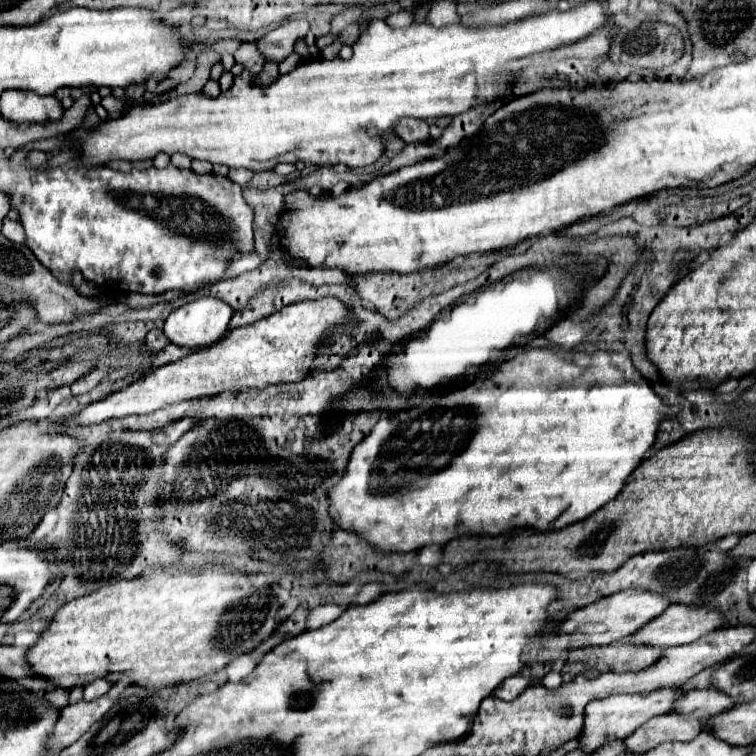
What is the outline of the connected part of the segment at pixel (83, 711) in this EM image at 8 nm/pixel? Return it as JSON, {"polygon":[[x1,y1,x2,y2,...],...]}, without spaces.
{"polygon":[[102,696,94,702,78,702,74,706,66,706,60,710,60,722,56,722,56,734,52,734,52,746,56,750,64,750,74,744,94,722,98,722,116,700]]}

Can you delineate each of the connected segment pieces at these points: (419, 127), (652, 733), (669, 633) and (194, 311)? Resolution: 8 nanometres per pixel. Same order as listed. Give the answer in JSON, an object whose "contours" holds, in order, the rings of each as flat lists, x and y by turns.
{"contours":[[[402,118,400,122,396,122,396,134,404,142,426,142,430,138,428,122,418,118]],[[662,714,648,720,644,726,636,728,636,732,632,732,624,740,624,746,632,754,644,754,668,740,680,742,694,740,700,732,702,732,700,720,686,720,678,714]],[[672,604,660,618,652,618,644,630,638,630,628,638,630,644,640,646,656,646,656,648,670,648,680,644,690,644,702,638,708,632,718,630,724,624,724,618,716,610]],[[204,296,204,298,192,300,188,304,182,304,176,310,172,310,172,314,164,322,164,334,176,346,206,348,206,346,218,342,224,336,232,314,234,314,234,310,226,302,222,302,218,298,212,298,212,296]]]}

